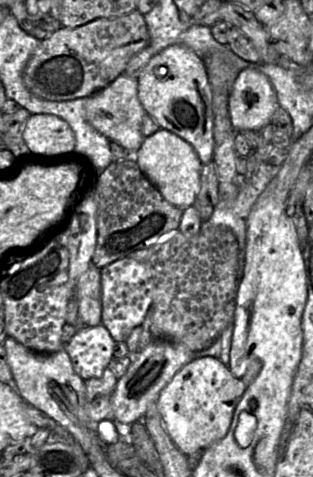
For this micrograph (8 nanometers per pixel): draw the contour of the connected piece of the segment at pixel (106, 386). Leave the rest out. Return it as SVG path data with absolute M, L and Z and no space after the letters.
M108 366L101 377L85 381L86 413L91 421L115 421L112 398L118 379Z

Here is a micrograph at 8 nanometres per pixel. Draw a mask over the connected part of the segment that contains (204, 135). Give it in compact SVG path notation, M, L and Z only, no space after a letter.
M172 44L154 54L137 77L138 98L160 128L188 142L202 165L213 159L212 90L202 58L189 47Z

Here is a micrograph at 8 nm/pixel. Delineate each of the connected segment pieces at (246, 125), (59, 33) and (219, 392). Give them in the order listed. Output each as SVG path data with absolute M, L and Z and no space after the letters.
M256 68L241 70L229 95L229 114L235 131L260 131L271 123L276 108L277 97L269 79Z
M137 10L77 28L60 27L37 46L23 71L23 82L33 95L45 100L89 97L123 74L129 60L148 46L149 39L144 16Z
M203 356L190 361L174 375L160 392L157 408L171 439L189 456L207 449L227 434L243 392L242 381L234 377L227 365L219 358Z

